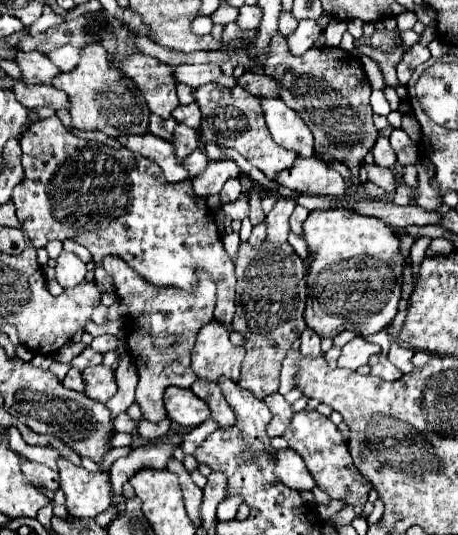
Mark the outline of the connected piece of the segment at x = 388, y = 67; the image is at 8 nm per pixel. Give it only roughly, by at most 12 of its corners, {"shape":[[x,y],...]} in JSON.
{"shape":[[359,45],[363,55],[383,69],[385,83],[401,87],[395,75],[399,53],[385,53],[371,45]]}

